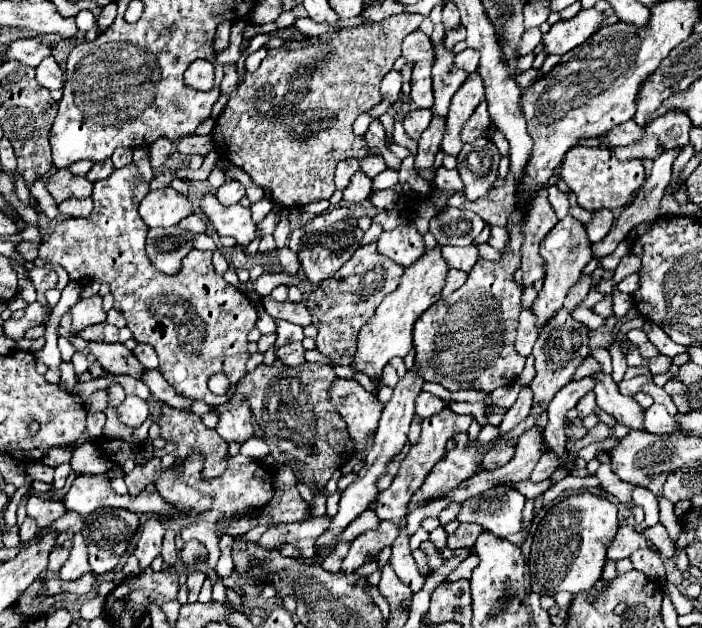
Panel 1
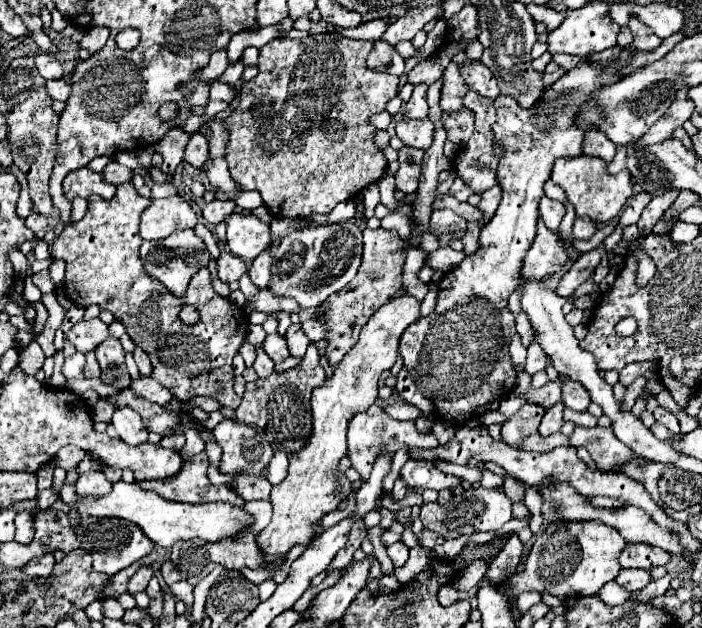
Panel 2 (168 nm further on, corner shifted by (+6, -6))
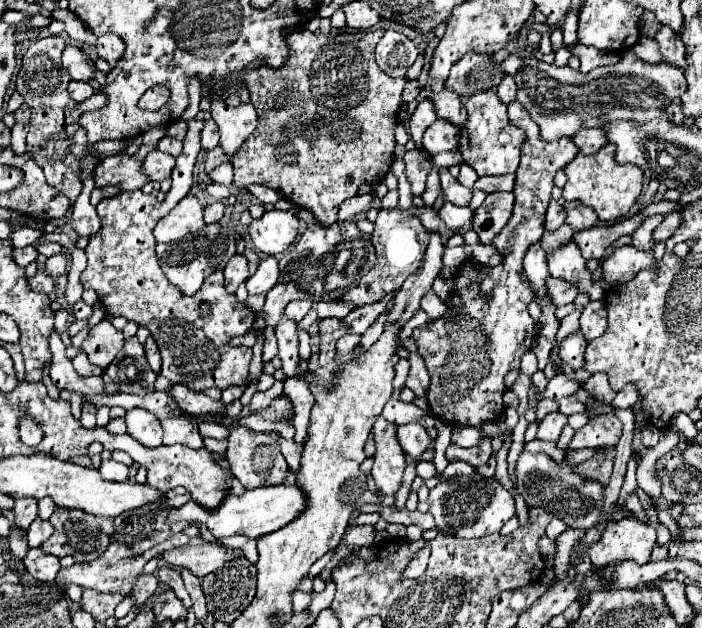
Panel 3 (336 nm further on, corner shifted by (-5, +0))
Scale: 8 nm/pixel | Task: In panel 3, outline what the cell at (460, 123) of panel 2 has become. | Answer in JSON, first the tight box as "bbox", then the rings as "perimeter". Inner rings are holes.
{"bbox":[428,89,464,127],"perimeter":[[[442,89],[440,93],[430,91],[428,97],[434,103],[440,119],[446,119],[446,121],[454,123],[456,127],[464,125],[464,107],[460,103],[460,97],[454,91],[448,91],[448,89]]]}

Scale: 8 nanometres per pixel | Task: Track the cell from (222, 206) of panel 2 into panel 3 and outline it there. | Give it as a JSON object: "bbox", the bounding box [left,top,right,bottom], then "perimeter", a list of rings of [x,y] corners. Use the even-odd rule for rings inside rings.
{"bbox":[204,201,226,225],"perimeter":[[[216,201],[216,203],[210,203],[204,207],[204,223],[210,225],[210,223],[218,223],[222,217],[224,217],[224,211],[226,211],[226,205]]]}

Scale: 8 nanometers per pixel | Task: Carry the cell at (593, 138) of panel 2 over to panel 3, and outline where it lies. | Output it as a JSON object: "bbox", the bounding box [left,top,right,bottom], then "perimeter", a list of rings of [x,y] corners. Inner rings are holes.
{"bbox":[572,129,606,155],"perimeter":[[[580,129],[580,133],[576,133],[572,137],[572,141],[578,145],[582,155],[592,155],[596,153],[602,145],[606,145],[606,137],[602,129]]]}

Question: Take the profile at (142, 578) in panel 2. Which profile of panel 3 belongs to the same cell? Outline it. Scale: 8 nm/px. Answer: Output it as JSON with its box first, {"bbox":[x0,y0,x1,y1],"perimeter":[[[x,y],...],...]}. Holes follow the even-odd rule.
{"bbox":[130,573,158,607],"perimeter":[[[142,573],[138,579],[136,579],[136,583],[134,583],[134,589],[132,589],[132,593],[130,593],[130,597],[134,597],[134,605],[136,607],[140,607],[140,605],[144,605],[152,595],[154,595],[154,591],[156,591],[156,587],[158,587],[158,577],[152,573]]]}

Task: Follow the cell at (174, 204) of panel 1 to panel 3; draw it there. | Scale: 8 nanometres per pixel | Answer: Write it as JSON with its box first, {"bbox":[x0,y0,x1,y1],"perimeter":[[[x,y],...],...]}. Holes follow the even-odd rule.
{"bbox":[154,195,204,243],"perimeter":[[[186,195],[166,217],[162,217],[154,229],[154,237],[158,243],[168,243],[182,239],[184,235],[204,227],[202,205],[198,197]]]}

